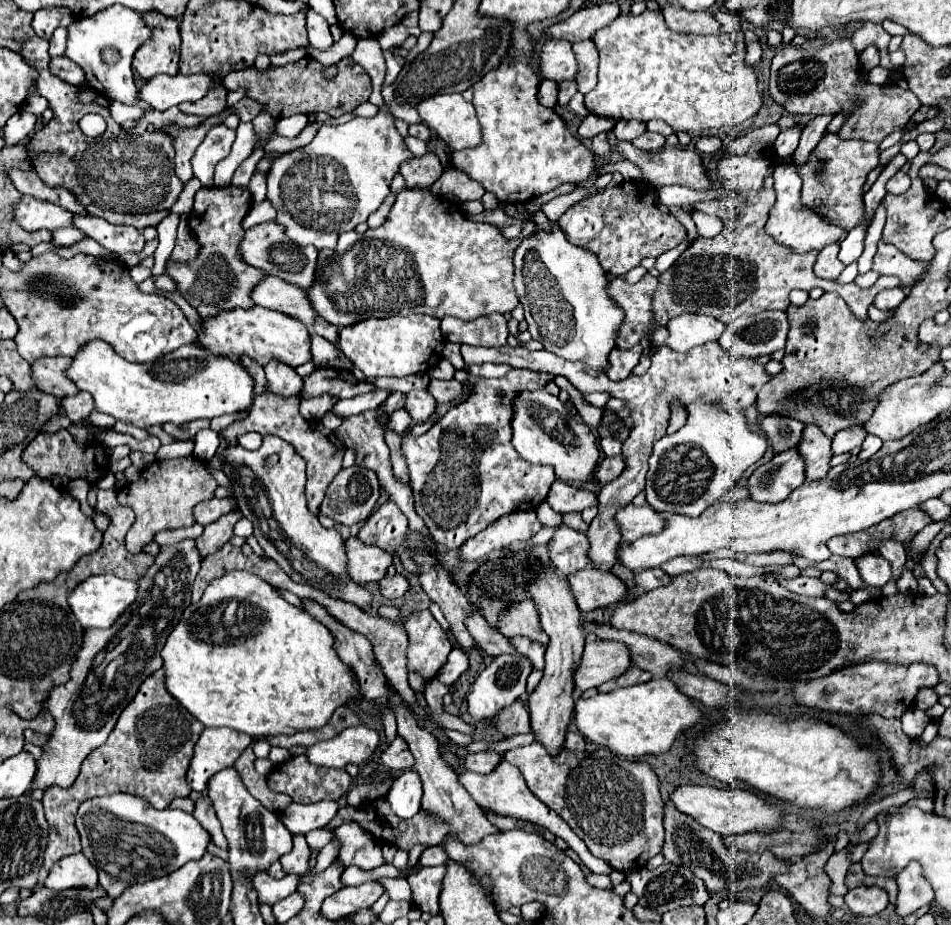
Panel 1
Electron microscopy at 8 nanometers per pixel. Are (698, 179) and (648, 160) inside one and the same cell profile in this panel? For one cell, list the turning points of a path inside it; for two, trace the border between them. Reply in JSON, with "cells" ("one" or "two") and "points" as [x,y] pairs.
{"cells":"one","points":[[673,178]]}

